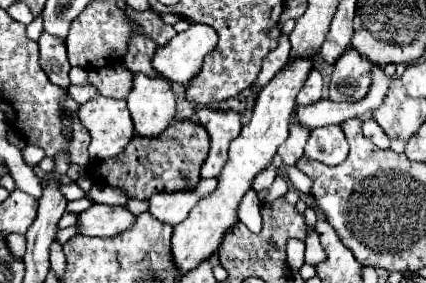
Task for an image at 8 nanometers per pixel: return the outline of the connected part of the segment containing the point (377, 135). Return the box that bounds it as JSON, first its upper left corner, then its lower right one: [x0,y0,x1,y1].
[362,119,390,149]

